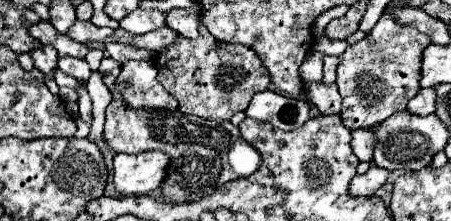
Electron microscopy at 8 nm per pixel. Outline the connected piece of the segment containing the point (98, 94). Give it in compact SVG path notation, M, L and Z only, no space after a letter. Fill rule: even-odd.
M98 71L92 73L92 77L88 79L88 85L86 85L88 93L90 93L90 99L92 99L92 105L94 105L94 121L92 121L92 131L88 135L90 141L94 141L96 137L102 135L104 131L104 119L106 119L106 107L110 105L112 101L112 95L108 91L108 87L102 83L102 77Z

